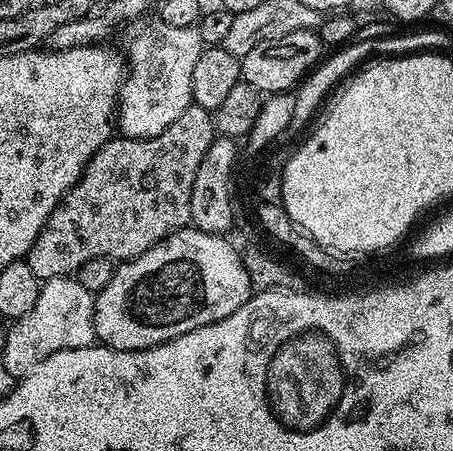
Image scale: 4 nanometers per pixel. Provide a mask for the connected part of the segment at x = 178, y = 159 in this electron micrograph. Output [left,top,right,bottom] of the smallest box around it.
[24,103,215,282]

